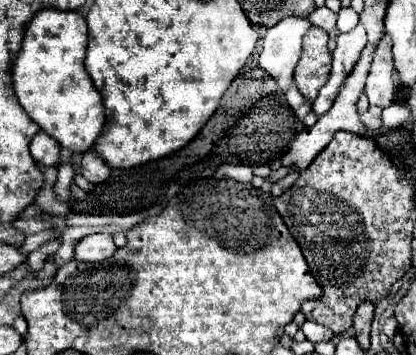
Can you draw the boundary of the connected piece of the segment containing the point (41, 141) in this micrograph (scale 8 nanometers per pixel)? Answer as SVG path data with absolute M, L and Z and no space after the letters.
M43 130L31 140L31 156L43 166L59 164L59 158L61 158L59 152L61 152L59 142L53 140L49 134L45 134Z

